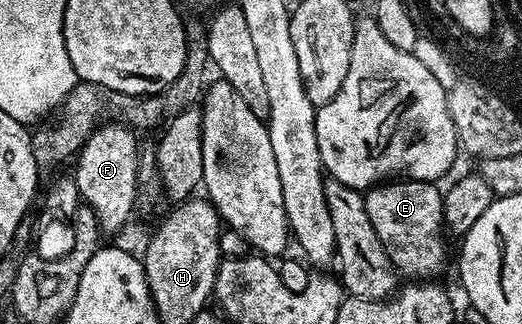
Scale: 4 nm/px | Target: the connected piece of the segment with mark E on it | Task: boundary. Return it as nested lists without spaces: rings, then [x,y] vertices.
[[[405,179],[385,181],[377,186],[367,188],[364,195],[366,214],[370,217],[370,225],[374,225],[374,233],[378,233],[378,241],[386,249],[390,261],[401,276],[409,275],[412,281],[428,281],[444,267],[448,259],[448,243],[444,240],[444,196],[435,182],[422,179]]]

